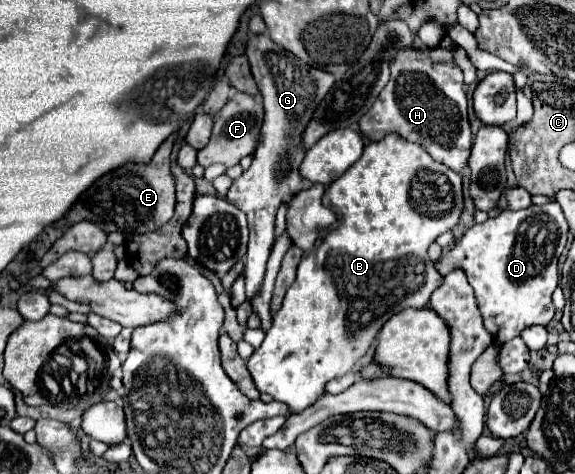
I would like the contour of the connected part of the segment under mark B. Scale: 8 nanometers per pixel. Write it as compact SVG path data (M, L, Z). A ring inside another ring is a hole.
M386 135L382 141L370 143L362 159L326 189L324 203L338 215L338 223L302 257L296 281L288 289L280 311L274 315L272 329L248 359L248 371L258 391L270 393L274 399L286 403L292 413L302 413L314 405L324 395L328 381L352 371L394 313L406 307L424 307L432 291L442 285L442 275L434 269L426 251L438 235L450 231L460 219L464 207L462 177L434 161L420 145L398 135Z

